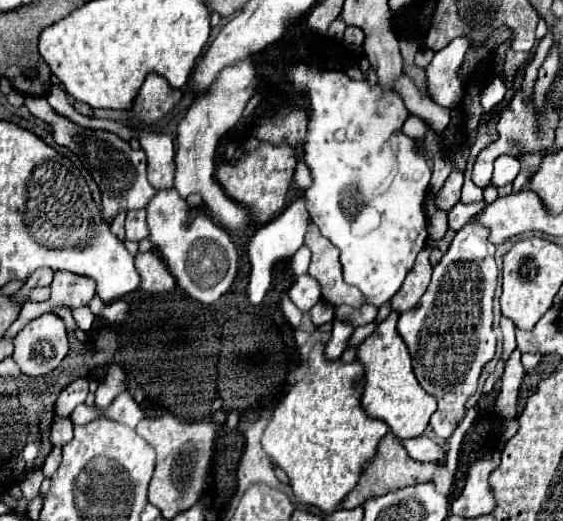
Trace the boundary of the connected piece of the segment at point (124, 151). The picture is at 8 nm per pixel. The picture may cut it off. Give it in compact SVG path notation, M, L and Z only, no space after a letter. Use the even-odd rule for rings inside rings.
M25 97L25 105L31 115L43 119L51 131L53 139L57 145L63 145L71 149L83 167L91 173L95 183L101 189L101 215L103 221L109 225L111 219L115 217L115 211L129 211L129 209L145 209L147 203L153 199L155 189L147 181L147 157L143 151L131 149L129 143L119 139L117 135L109 131L97 131L97 129L87 129L77 123L73 123L69 117L59 115L45 97Z

